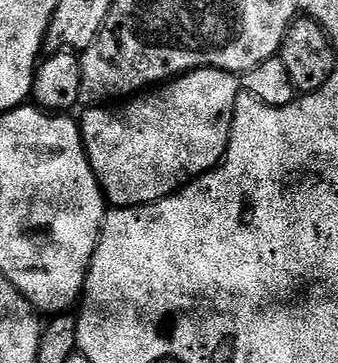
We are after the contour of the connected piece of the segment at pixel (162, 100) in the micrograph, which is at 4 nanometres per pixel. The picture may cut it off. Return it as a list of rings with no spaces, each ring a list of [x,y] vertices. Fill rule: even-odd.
[[[194,69],[151,91],[129,96],[123,103],[100,103],[85,108],[88,110],[78,117],[80,134],[88,162],[105,198],[116,207],[151,205],[170,196],[201,173],[216,168],[228,149],[236,101],[242,92],[240,81],[237,74],[228,73],[225,69]]]

